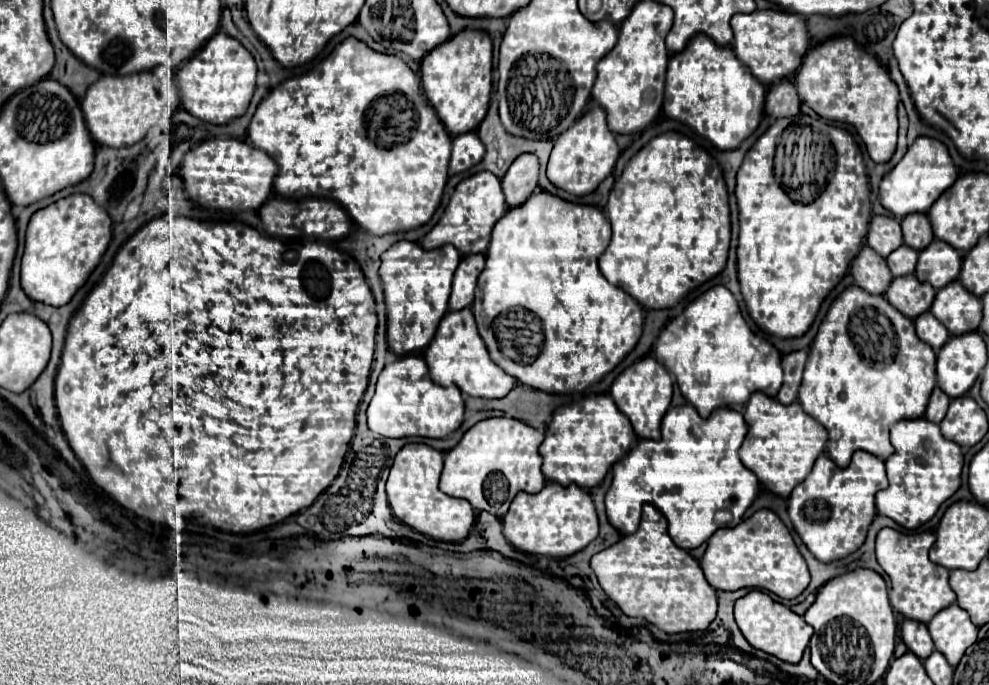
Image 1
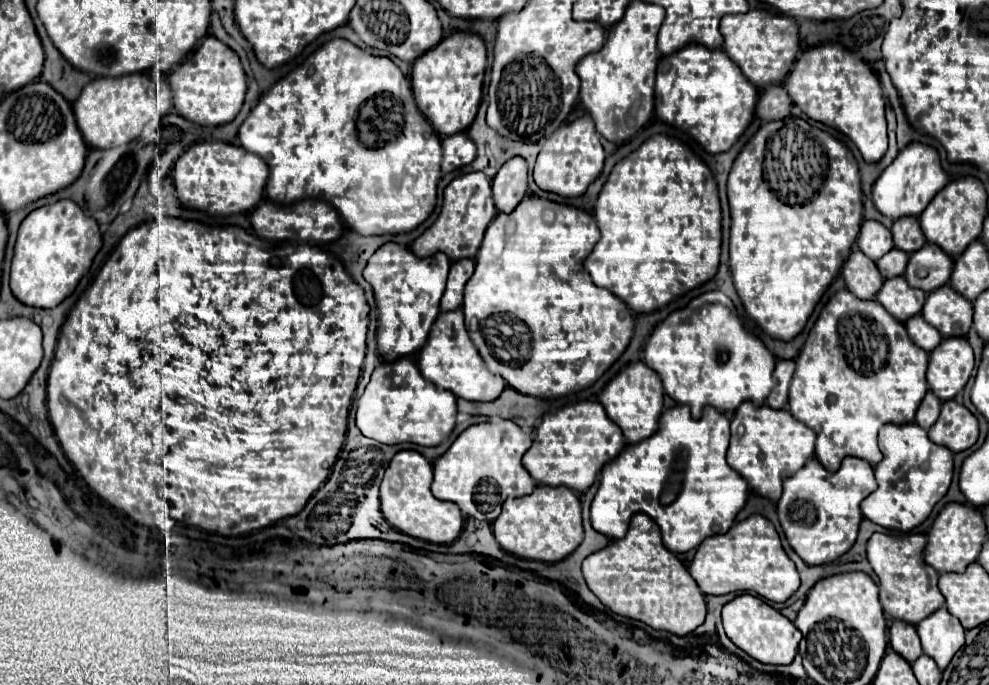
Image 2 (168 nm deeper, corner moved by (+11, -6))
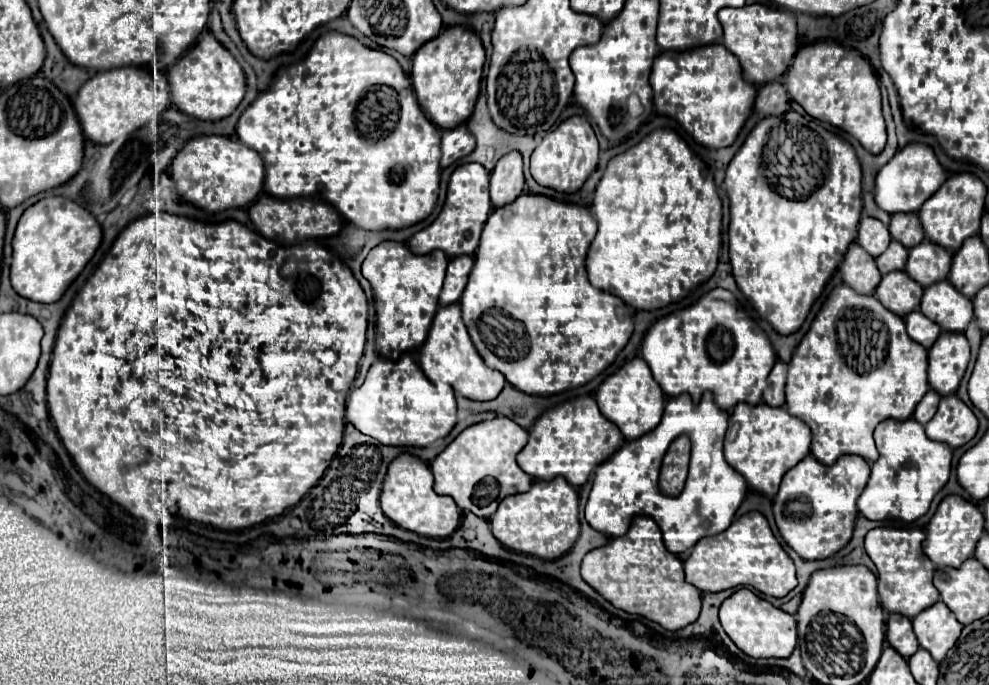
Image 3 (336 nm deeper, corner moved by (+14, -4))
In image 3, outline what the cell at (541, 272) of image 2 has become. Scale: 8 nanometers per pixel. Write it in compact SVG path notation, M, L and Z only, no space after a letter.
M521 194L509 206L495 208L483 228L481 244L475 250L475 266L461 296L462 318L479 318L489 308L500 308L504 315L523 322L531 348L521 360L503 360L491 354L475 324L469 326L469 336L485 364L499 370L507 382L525 394L551 396L591 382L615 360L633 334L631 308L621 298L599 292L587 280L585 256L595 234L597 222L585 206L565 204L537 194Z

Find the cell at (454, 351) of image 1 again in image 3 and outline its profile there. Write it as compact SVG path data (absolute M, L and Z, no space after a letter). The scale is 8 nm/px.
M455 302L453 306L441 306L437 310L437 316L433 318L433 326L429 330L429 336L421 348L419 358L421 370L431 382L445 382L455 392L469 400L493 400L499 396L499 392L505 386L505 376L497 370L491 370L485 366L483 358L477 354L467 328L461 320L461 306Z

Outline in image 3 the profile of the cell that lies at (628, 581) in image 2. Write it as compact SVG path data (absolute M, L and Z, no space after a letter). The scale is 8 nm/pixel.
M637 516L627 536L613 538L609 544L587 552L581 576L613 606L645 616L665 630L685 628L699 618L701 592L685 582L681 560L665 548L661 530L649 516Z

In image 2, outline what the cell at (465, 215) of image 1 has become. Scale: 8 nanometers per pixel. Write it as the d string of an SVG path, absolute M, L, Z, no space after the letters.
M470 172L464 176L454 178L446 190L444 190L444 204L440 210L440 216L436 222L412 244L412 252L418 258L432 256L436 252L444 252L450 260L462 260L462 258L474 258L484 232L488 224L496 218L498 210L492 202L492 190L490 190L490 180L486 178L484 172Z

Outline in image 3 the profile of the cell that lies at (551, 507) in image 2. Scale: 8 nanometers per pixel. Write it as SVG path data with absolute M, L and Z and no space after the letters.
M565 478L549 482L537 480L525 494L513 494L501 500L497 512L491 516L493 536L507 548L543 560L555 560L571 550L579 538L579 500L575 488Z

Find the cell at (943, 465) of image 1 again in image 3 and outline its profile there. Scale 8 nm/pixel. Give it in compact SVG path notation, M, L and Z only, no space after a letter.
M909 418L905 422L899 420L883 420L875 428L875 444L879 450L879 460L871 464L871 478L863 490L863 494L857 500L859 512L867 520L885 520L885 518L901 518L905 522L913 522L921 518L933 500L933 496L947 484L949 474L951 474L951 448L945 442L935 442L929 440L925 434L925 428Z

